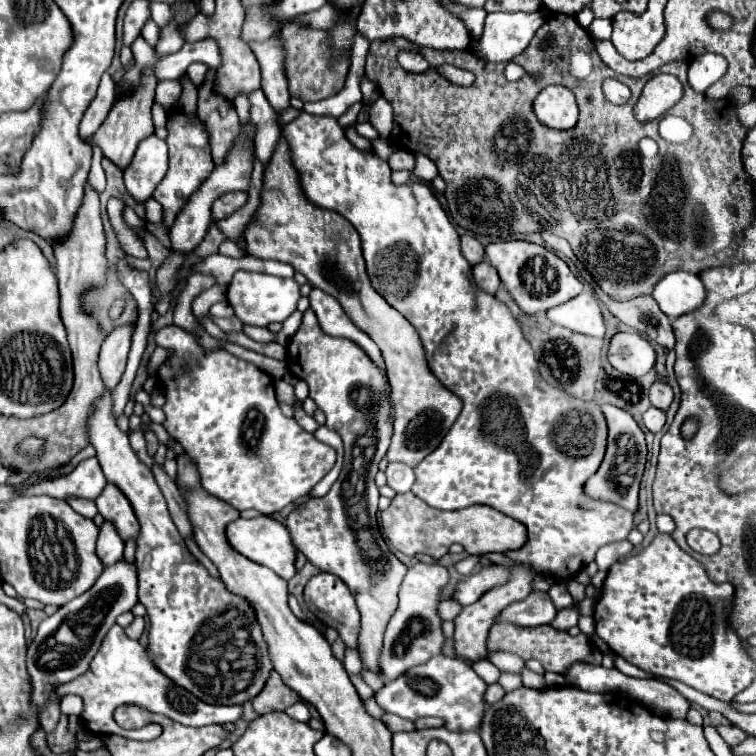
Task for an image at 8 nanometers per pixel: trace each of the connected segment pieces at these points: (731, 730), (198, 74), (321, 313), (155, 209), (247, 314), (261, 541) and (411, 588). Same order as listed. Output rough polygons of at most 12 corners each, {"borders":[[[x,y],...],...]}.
{"borders":[[[733,724],[717,726],[723,740],[733,748],[749,734]],[[200,62],[189,66],[187,75],[196,87],[203,83],[207,66]],[[323,290],[309,294],[325,334],[353,340],[386,373],[377,344]],[[155,198],[147,200],[147,222],[161,222],[163,208]],[[237,270],[227,302],[243,324],[283,322],[301,298],[293,278]],[[237,518],[227,526],[233,550],[295,574],[295,546],[283,522]],[[443,566],[409,568],[385,630],[389,680],[441,654]]]}

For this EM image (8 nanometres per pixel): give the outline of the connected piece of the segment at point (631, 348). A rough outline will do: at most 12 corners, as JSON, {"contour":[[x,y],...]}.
{"contour":[[617,332],[609,364],[627,376],[643,376],[655,364],[651,344]]}

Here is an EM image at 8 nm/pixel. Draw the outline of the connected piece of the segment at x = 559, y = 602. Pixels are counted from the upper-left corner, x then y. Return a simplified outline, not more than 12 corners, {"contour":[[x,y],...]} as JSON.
{"contour":[[561,584],[549,588],[557,610],[573,604],[571,594]]}

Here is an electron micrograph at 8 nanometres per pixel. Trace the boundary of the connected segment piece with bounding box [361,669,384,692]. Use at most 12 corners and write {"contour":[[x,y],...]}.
{"contour":[[362,669],[361,677],[377,692],[384,686],[381,677]]}

